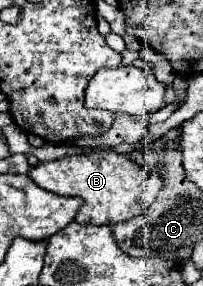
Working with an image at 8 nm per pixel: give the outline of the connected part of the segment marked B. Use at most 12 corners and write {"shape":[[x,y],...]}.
{"shape":[[114,151],[38,163],[28,177],[78,195],[82,225],[140,215],[146,173]]}

